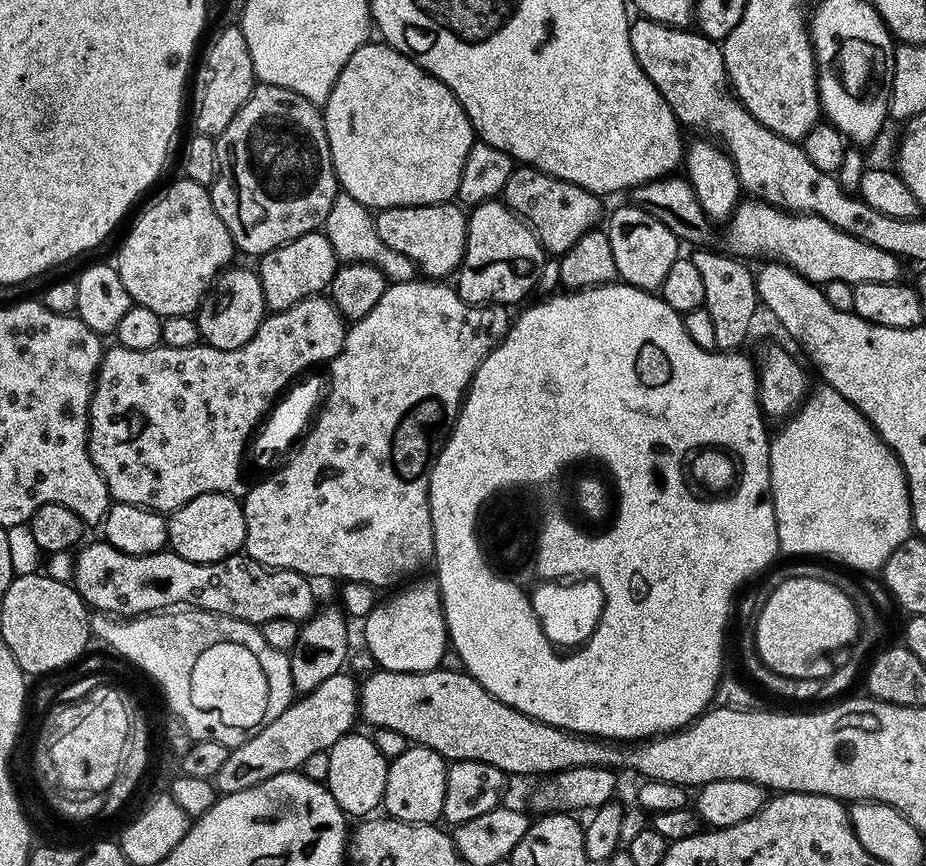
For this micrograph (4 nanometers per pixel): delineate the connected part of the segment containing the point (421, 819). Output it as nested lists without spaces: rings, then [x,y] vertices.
[[[410,746],[402,758],[388,765],[383,811],[391,819],[407,824],[436,824],[443,817],[446,802],[448,764],[444,757],[423,746]]]

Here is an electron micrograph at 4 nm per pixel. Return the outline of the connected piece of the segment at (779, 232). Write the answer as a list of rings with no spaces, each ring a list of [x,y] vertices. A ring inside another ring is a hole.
[[[744,198],[740,203],[736,205],[736,209],[732,212],[732,215],[728,217],[726,221],[726,227],[728,229],[724,232],[724,244],[723,247],[727,249],[731,255],[737,258],[749,258],[748,256],[764,256],[760,258],[767,258],[772,262],[779,262],[781,264],[789,264],[798,274],[802,274],[806,279],[812,281],[817,286],[823,286],[830,282],[846,282],[850,285],[858,285],[862,282],[896,282],[901,279],[900,276],[900,264],[901,261],[894,255],[890,254],[886,250],[878,250],[878,246],[870,246],[870,242],[862,242],[858,238],[854,238],[850,234],[846,234],[842,230],[838,230],[830,222],[826,222],[820,216],[809,216],[807,214],[797,214],[794,212],[786,212],[781,209],[775,208],[772,204],[766,204],[759,198]]]

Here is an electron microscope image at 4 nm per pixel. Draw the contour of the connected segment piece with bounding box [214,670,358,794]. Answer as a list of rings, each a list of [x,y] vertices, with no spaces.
[[[342,670],[338,674],[326,678],[326,682],[319,684],[313,692],[305,692],[299,698],[293,699],[288,708],[282,710],[282,714],[278,714],[278,718],[274,718],[274,722],[262,726],[262,730],[258,730],[258,734],[254,734],[254,738],[235,745],[229,751],[225,764],[218,769],[218,774],[214,778],[214,787],[220,794],[250,790],[250,786],[258,786],[262,782],[266,782],[266,778],[274,778],[274,774],[286,774],[300,770],[303,763],[306,762],[306,758],[319,751],[327,752],[334,746],[334,742],[349,735],[353,731],[352,723],[357,723],[357,720],[358,684],[357,681],[354,682],[347,676],[347,671]]]

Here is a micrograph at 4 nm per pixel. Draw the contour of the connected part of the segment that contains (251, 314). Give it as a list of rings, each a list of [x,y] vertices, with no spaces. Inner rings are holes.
[[[229,267],[213,283],[210,291],[200,301],[200,307],[195,313],[196,324],[200,327],[203,343],[218,350],[234,350],[250,342],[250,338],[254,338],[258,330],[262,313],[265,311],[259,275],[253,269],[251,272],[248,268],[236,267]]]

